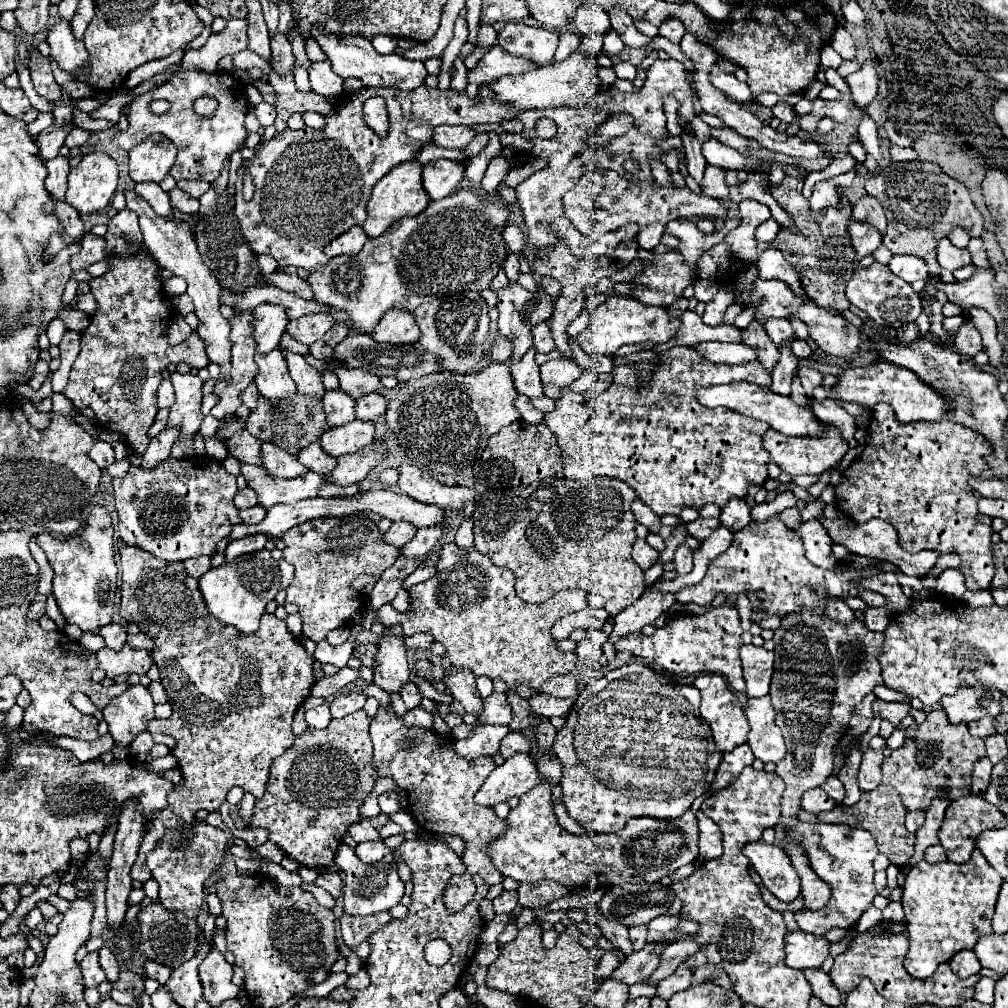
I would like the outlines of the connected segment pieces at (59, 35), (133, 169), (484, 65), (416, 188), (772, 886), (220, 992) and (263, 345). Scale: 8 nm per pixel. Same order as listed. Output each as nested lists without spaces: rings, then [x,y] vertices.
[[[59,20],[55,26],[51,26],[47,32],[47,42],[51,46],[51,56],[65,72],[77,76],[87,64],[87,50],[81,40],[75,40],[71,22]]]
[[[151,134],[129,150],[129,176],[133,182],[161,182],[171,170],[177,156],[177,148],[169,138]]]
[[[493,46],[479,62],[475,70],[467,74],[467,82],[489,82],[493,78],[505,76],[505,74],[525,74],[539,68],[539,64],[531,60],[523,60],[521,56],[511,56],[509,52],[503,52],[503,48]]]
[[[417,160],[399,164],[373,186],[371,200],[367,204],[367,220],[363,224],[363,230],[367,232],[369,238],[383,234],[395,220],[399,220],[403,216],[417,216],[419,212],[423,212],[427,208],[429,196],[425,194],[423,186],[421,186],[421,168],[423,166]]]
[[[763,840],[747,842],[743,846],[745,856],[753,870],[761,876],[763,886],[783,902],[793,902],[801,892],[801,880],[791,866],[789,856],[783,848],[767,844]]]
[[[213,946],[199,964],[203,996],[211,1006],[219,1006],[223,1000],[239,996],[242,989],[231,982],[231,976],[233,976],[231,964],[227,964],[225,956]]]
[[[261,304],[253,310],[255,314],[255,334],[257,340],[257,352],[269,354],[279,346],[279,340],[289,324],[287,312],[283,306],[277,304]]]

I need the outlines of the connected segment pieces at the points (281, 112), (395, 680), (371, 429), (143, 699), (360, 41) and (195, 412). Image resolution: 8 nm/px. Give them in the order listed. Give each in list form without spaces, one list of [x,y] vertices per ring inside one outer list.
[[[269,70],[269,74],[265,74],[269,84],[275,88],[277,100],[275,100],[275,108],[277,108],[277,118],[275,118],[275,128],[277,132],[283,130],[283,126],[287,124],[289,116],[295,112],[319,112],[323,116],[335,114],[335,108],[327,102],[327,98],[315,94],[315,92],[299,92],[295,88],[293,82],[293,74],[287,72],[283,76],[275,74]]]
[[[389,630],[377,640],[377,666],[373,668],[373,682],[385,692],[399,692],[409,682],[407,648],[403,636],[393,636]]]
[[[353,420],[349,424],[343,424],[339,428],[329,428],[321,436],[321,448],[339,458],[343,454],[355,454],[365,444],[371,444],[375,440],[375,426],[369,420]]]
[[[141,684],[129,686],[121,696],[113,698],[103,710],[103,718],[109,724],[109,734],[115,740],[113,756],[115,760],[129,758],[129,744],[141,732],[145,732],[147,722],[153,718],[153,698],[149,690]]]
[[[315,28],[311,32],[311,36],[313,36],[313,40],[317,40],[321,50],[329,58],[333,72],[339,74],[343,80],[359,78],[365,86],[377,86],[377,88],[379,86],[395,86],[399,90],[415,90],[429,76],[423,62],[407,60],[397,54],[387,54],[387,56],[377,54],[375,48],[371,46],[371,42],[363,36],[335,36],[333,32],[327,32],[323,28]]]
[[[171,374],[171,382],[175,386],[175,404],[171,406],[169,426],[181,428],[179,438],[187,438],[199,430],[203,420],[201,414],[201,388],[203,380],[197,374]]]

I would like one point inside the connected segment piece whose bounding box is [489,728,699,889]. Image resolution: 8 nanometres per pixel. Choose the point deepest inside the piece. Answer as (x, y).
(535, 847)

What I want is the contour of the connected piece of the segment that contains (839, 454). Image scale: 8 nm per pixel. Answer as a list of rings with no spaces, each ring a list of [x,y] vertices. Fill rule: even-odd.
[[[825,426],[825,428],[827,432],[823,432],[823,436],[799,436],[799,438],[789,438],[770,428],[763,436],[763,444],[765,444],[765,450],[771,454],[771,458],[783,472],[793,474],[793,476],[799,476],[799,474],[817,474],[819,476],[825,470],[833,468],[849,450],[847,442],[833,426]]]

